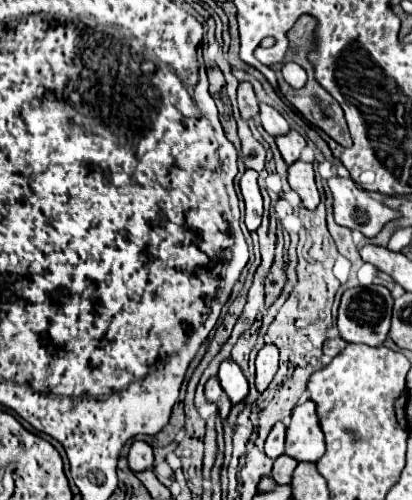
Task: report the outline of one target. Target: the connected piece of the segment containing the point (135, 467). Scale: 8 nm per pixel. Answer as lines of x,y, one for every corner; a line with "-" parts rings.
134,441
128,451
128,467
132,471
146,471
152,467
152,463
154,463
152,447
144,441

